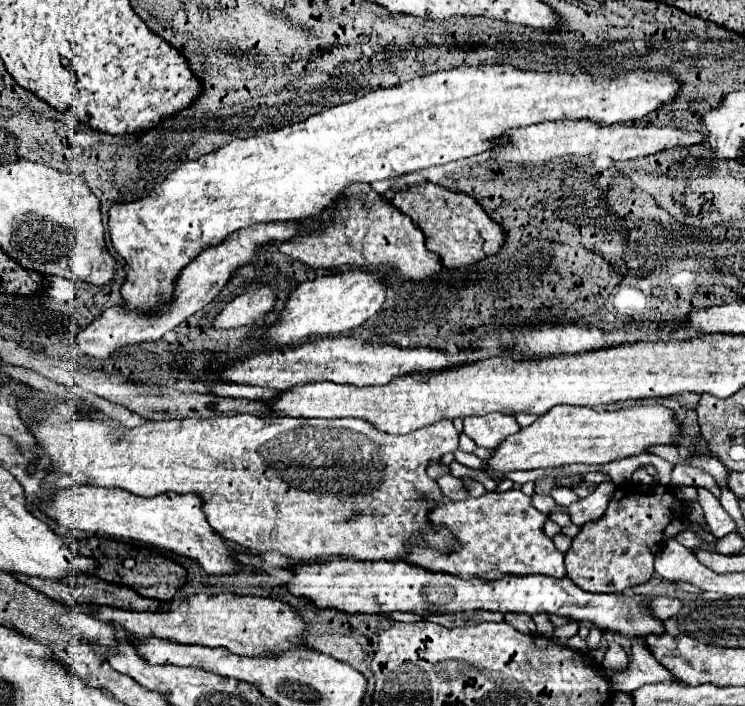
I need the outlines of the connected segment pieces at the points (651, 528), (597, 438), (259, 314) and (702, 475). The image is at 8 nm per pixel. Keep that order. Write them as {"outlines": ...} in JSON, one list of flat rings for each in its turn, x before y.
{"outlines":[[[620,485,604,515,590,521,574,537,566,553,566,573,588,593,624,593,654,575,654,557,660,551,666,525,676,515,666,515,666,489,654,485]],[[556,405,548,413,540,415,532,425,502,441,486,461,484,471,490,479,500,481,510,471,562,467,572,463,610,463,640,455,652,445,678,445,678,435,680,423,674,421,672,411,664,405,634,405,616,411]],[[262,285,260,289,252,293,242,293,230,303,224,305,224,309,216,315,212,321,214,329,236,329,244,325,252,325,254,321,264,319,276,305,276,295,268,285]],[[676,465,672,471,672,485,694,485,694,487,706,487,714,497,720,499,720,487,716,479,692,465]]]}

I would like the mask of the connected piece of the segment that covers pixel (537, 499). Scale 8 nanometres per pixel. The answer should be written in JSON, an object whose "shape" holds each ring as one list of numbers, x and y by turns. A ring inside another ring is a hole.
{"shape":[[532,495,532,507,536,507,542,513,550,513,550,511,562,511,564,507,560,507,552,497,544,497,544,495]]}

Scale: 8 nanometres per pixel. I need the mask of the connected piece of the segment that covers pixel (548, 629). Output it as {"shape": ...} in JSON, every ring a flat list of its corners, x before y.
{"shape":[[536,613,536,615,532,615,532,621,536,623,538,635,552,637,554,627,550,625,550,621,548,621,548,615,546,615,546,613]]}

